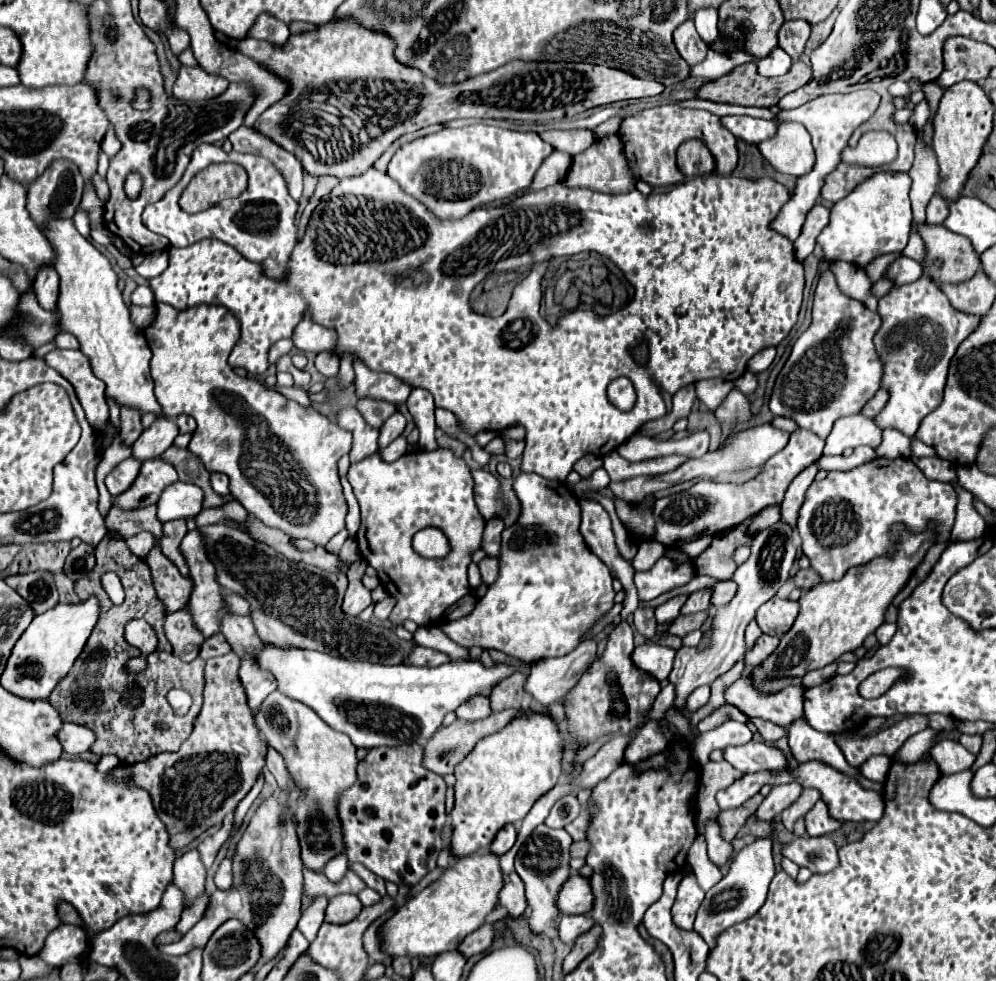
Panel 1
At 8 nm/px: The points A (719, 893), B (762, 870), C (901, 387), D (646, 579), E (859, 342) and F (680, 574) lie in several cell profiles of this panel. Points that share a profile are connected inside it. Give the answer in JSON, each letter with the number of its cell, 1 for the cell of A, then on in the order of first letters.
{"A":1,"B":1,"C":2,"D":3,"E":4,"F":3}

